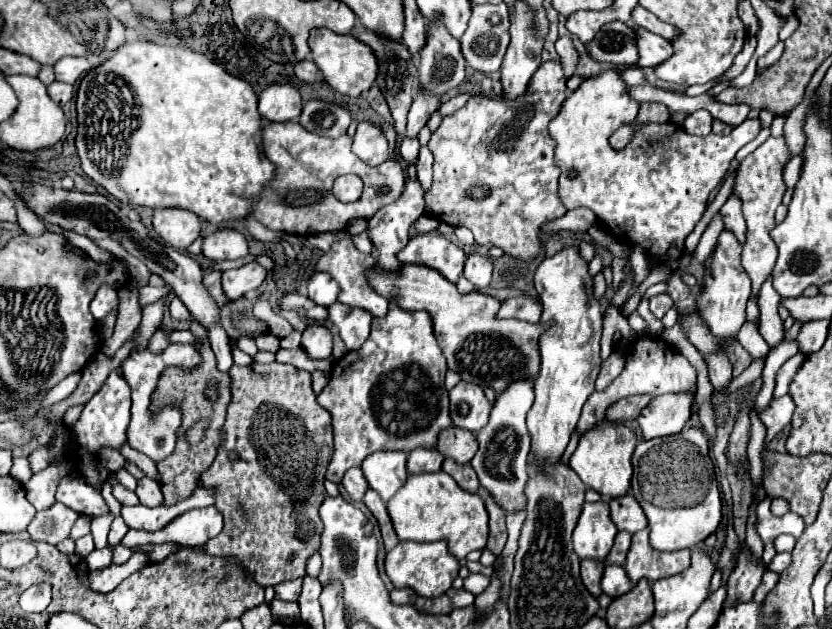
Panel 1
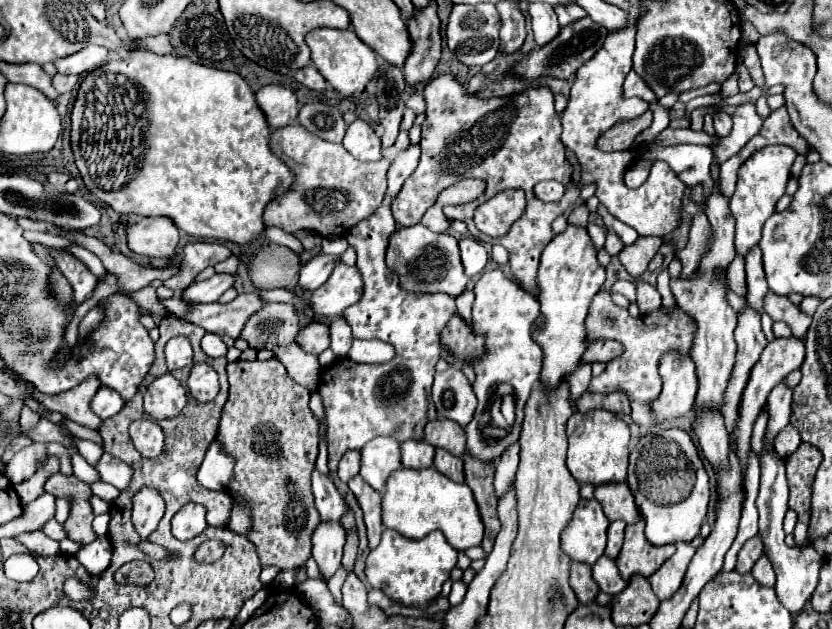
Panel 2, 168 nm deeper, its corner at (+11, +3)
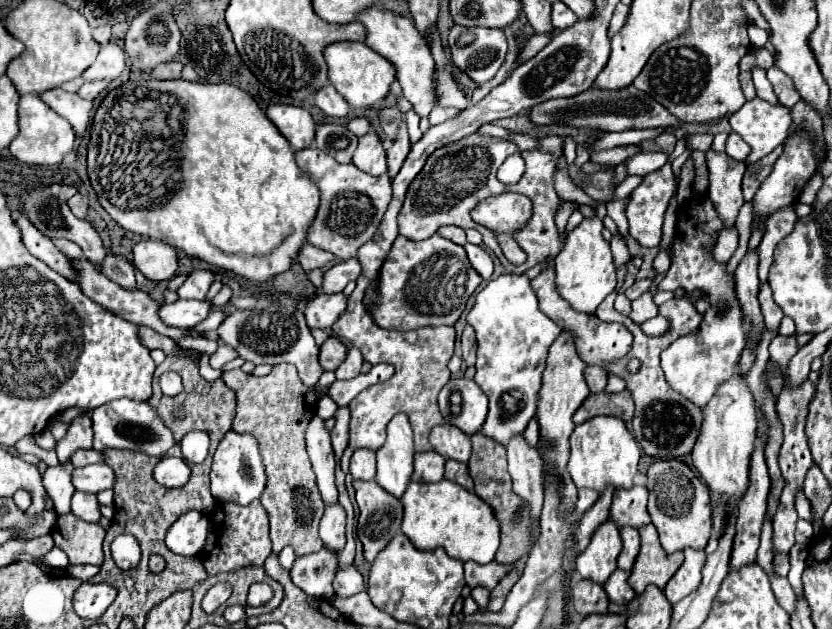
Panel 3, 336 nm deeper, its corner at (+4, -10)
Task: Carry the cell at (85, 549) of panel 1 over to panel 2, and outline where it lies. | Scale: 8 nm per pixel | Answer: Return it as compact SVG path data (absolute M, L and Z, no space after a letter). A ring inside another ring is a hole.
M52 519L52 521L48 523L48 527L44 527L44 533L46 533L48 537L56 539L56 541L62 541L62 539L68 539L68 537L64 535L64 527L62 527L62 525L58 525L58 523L56 523L56 519Z

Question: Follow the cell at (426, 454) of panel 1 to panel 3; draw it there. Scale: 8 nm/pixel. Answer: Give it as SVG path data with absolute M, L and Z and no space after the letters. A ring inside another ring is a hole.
M421 452L415 454L415 472L413 482L439 482L443 480L445 458L437 452Z

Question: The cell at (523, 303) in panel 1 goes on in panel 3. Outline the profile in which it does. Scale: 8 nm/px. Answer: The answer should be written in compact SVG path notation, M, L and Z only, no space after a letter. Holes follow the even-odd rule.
M503 274L491 280L475 296L475 304L467 314L467 322L475 328L479 346L475 382L489 398L489 414L483 424L483 434L507 444L515 432L523 432L527 428L527 422L535 414L547 350L559 336L561 328L539 310L531 280L515 274ZM511 390L523 392L523 404L515 414L507 414L501 406L501 396Z

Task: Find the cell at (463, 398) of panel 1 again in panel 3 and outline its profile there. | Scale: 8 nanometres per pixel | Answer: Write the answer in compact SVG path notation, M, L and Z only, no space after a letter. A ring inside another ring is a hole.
M451 378L439 392L439 408L445 422L461 428L465 434L481 430L487 416L487 396L467 378Z

